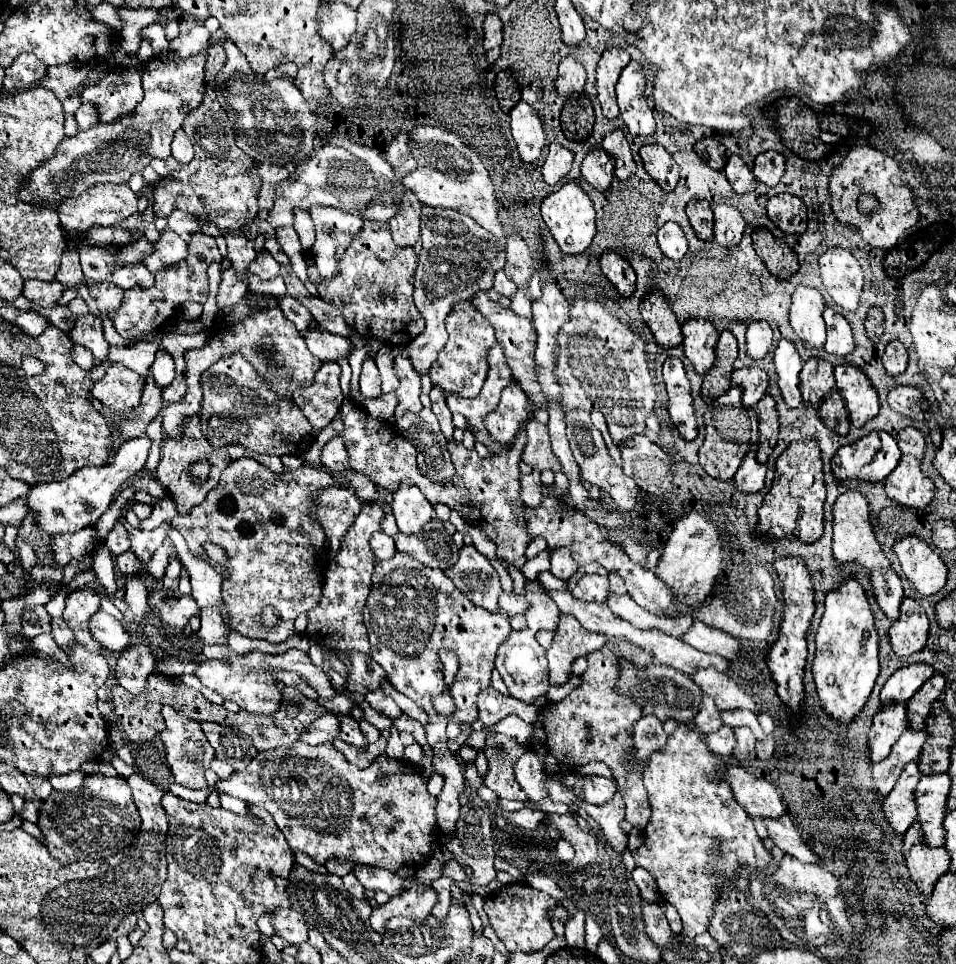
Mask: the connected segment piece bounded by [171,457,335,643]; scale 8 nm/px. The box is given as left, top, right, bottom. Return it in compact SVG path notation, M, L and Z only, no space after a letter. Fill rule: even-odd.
M243 457L243 459L237 459L237 461L231 461L231 463L229 463L229 467L221 473L221 479L219 479L217 487L215 487L213 491L209 491L209 495L205 497L205 503L199 503L197 507L193 507L189 515L175 515L175 517L173 517L173 521L171 521L173 527L185 537L185 541L187 541L187 545L189 545L189 549L191 549L193 555L197 555L197 557L209 561L209 557L207 557L207 553L205 553L205 549L203 549L203 543L219 545L219 547L225 551L225 557L227 557L227 563L225 563L225 565L217 565L215 561L209 561L209 563L211 563L221 575L225 575L225 569L227 569L227 577L223 579L223 589L221 589L221 593L223 593L223 605L225 605L225 609L227 609L227 613L229 613L229 619L225 619L225 625L227 625L229 629L233 629L233 631L237 631L237 633L241 633L241 635L245 635L245 637L257 637L257 639L265 639L265 641L269 641L269 643L283 643L287 637L291 637L291 635L295 633L295 625L293 625L293 623L295 623L297 615L303 613L303 611L309 611L309 609L313 609L313 607L317 605L317 601L321 599L321 587L323 587L323 545L325 545L325 555L327 555L327 543L325 543L325 533L323 533L321 525L315 523L315 521L311 521L311 517L309 517L309 499L315 497L317 491L327 489L327 487L333 487L333 485L335 485L333 477L331 477L323 467L307 465L307 467L299 467L299 469L285 469L281 475L277 475L277 473L269 471L267 467L263 467L261 463ZM263 607L273 607L273 609L279 611L279 617L281 617L281 619L279 619L277 627L273 627L273 629L263 627L263 623L261 623L261 611L263 611Z

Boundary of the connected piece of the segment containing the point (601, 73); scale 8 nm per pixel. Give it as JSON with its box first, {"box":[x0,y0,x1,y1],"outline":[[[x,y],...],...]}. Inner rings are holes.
{"box":[597,47,631,119],"outline":[[[613,47],[613,49],[605,49],[599,63],[597,63],[597,97],[599,97],[599,105],[605,113],[605,117],[613,119],[619,115],[619,107],[615,101],[615,83],[623,71],[623,67],[631,61],[629,53],[625,49]]]}

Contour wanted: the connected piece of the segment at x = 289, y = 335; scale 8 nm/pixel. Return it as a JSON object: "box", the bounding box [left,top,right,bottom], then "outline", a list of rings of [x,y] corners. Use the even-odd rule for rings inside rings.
{"box":[161,299,321,437],"outline":[[[269,299],[269,309],[267,311],[253,311],[247,307],[247,303],[239,303],[235,307],[225,307],[219,311],[217,315],[217,323],[211,331],[217,331],[215,335],[211,335],[211,339],[207,341],[207,345],[203,349],[193,349],[193,351],[185,351],[185,361],[187,361],[187,369],[185,369],[185,383],[187,383],[187,393],[181,401],[177,403],[169,403],[167,407],[163,407],[161,415],[163,415],[163,427],[167,431],[169,437],[175,437],[177,433],[181,433],[183,429],[183,419],[189,415],[195,415],[201,409],[201,385],[199,385],[199,377],[205,369],[209,369],[217,359],[229,357],[231,353],[239,351],[245,355],[245,359],[267,379],[269,387],[275,387],[275,391],[279,395],[289,397],[293,393],[293,389],[297,387],[307,387],[313,383],[313,377],[317,373],[317,369],[321,367],[321,361],[317,357],[313,357],[303,341],[303,337],[299,335],[299,331],[293,327],[293,323],[289,323],[285,319],[285,315],[281,315],[281,309],[277,307],[277,303],[273,299]],[[263,337],[271,337],[275,347],[271,353],[277,353],[277,363],[281,365],[279,369],[271,371],[265,363],[263,363],[263,355],[255,351],[255,345],[263,339]]]}

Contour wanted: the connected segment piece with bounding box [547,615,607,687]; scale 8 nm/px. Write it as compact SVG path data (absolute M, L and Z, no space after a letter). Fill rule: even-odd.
M561 615L561 623L553 637L553 647L547 651L550 685L559 687L569 679L573 661L587 657L605 645L607 637L591 633L573 619L573 615Z

